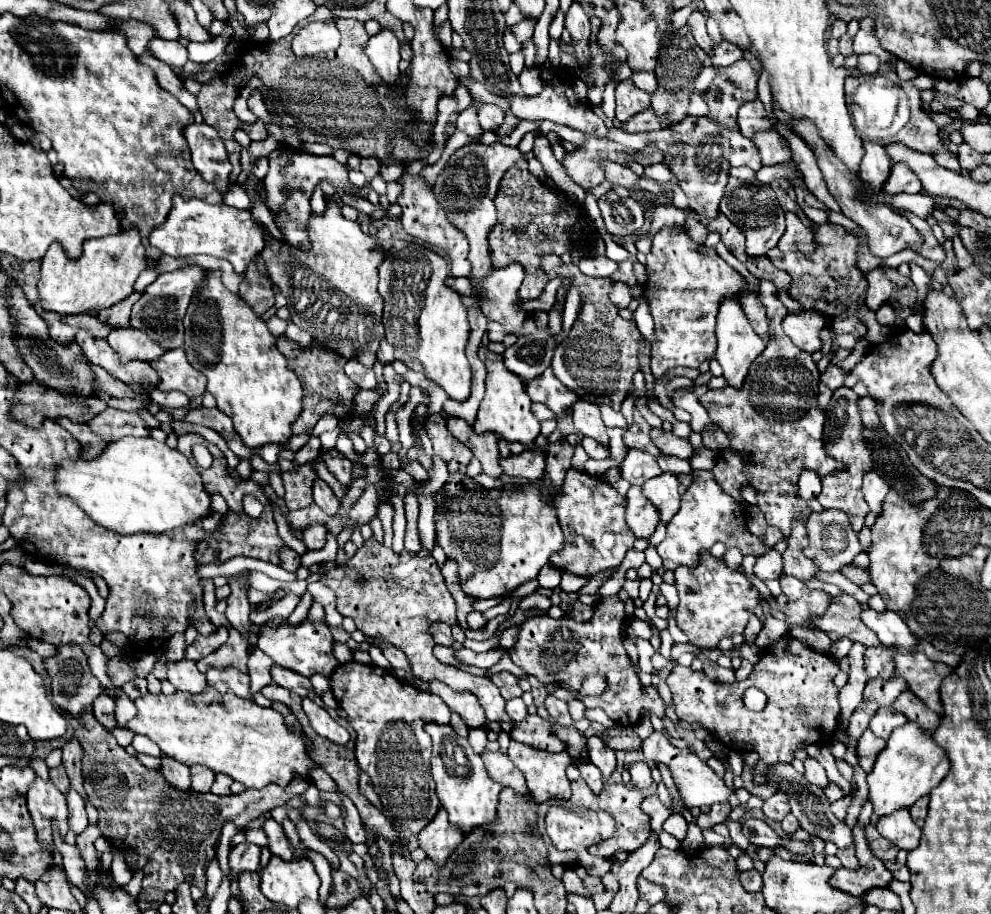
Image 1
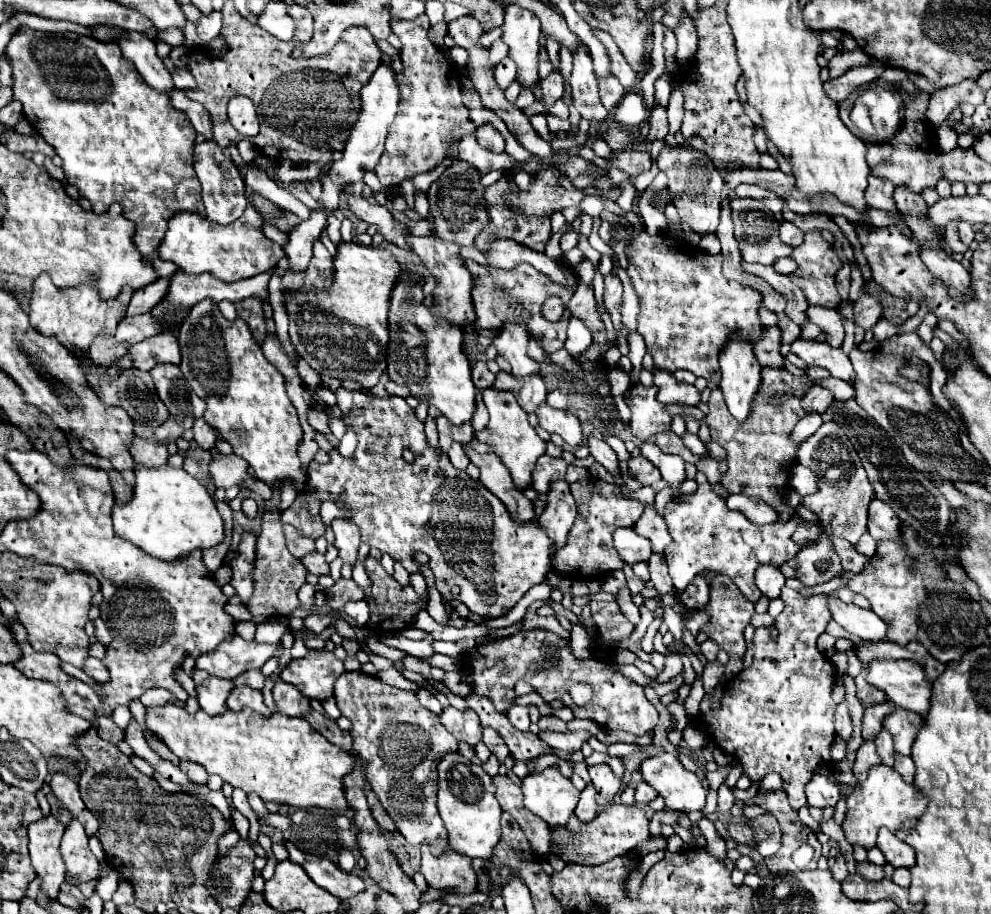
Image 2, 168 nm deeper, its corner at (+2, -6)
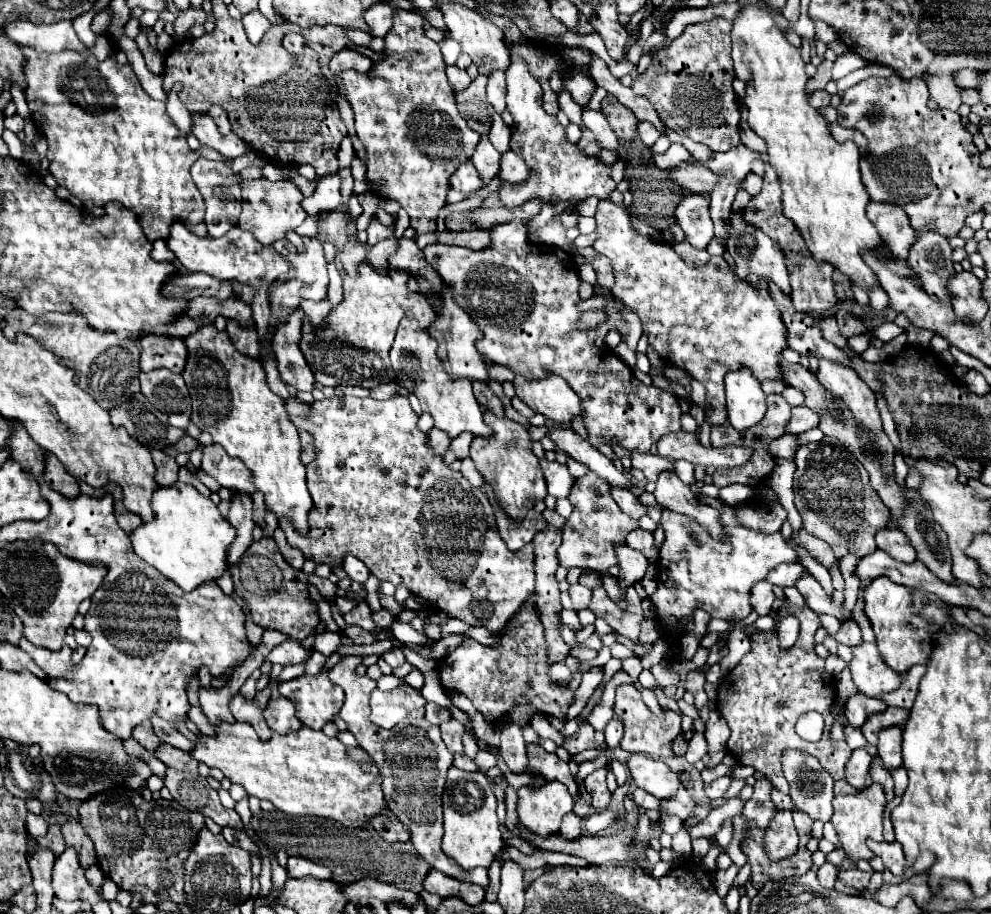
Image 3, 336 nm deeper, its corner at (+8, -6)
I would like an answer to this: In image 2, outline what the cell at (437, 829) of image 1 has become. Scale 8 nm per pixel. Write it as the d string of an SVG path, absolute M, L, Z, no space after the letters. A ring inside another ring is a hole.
M421 845L421 873L429 887L447 889L449 893L475 893L477 891L477 875L467 857L459 853L445 853L445 857L433 857L425 845Z

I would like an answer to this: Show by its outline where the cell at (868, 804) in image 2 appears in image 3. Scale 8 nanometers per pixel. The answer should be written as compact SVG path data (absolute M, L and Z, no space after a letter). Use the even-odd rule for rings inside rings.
M871 783L863 791L855 795L837 795L833 799L833 817L831 823L839 835L841 847L845 849L847 857L857 863L859 859L871 859L873 851L867 847L867 839L883 841L883 811L885 811L887 799L885 789L879 783Z

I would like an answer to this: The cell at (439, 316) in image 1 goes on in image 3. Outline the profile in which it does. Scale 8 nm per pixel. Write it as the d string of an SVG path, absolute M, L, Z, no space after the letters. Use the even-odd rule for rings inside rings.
M403 317L389 357L391 357L391 367L397 373L397 383L421 401L423 411L431 413L437 429L447 431L449 437L457 437L461 431L469 431L473 435L483 435L483 437L491 435L491 427L485 425L481 405L471 391L471 381L451 381L451 377L447 377L447 371L443 369L443 361L439 361L437 357L435 339L425 329L419 329L417 321Z

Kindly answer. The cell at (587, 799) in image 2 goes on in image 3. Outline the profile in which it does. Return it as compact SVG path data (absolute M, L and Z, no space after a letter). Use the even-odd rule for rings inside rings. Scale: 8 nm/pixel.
M567 813L567 817L563 817L559 833L565 839L577 839L577 837L581 837L581 829L583 829L583 819L575 813Z

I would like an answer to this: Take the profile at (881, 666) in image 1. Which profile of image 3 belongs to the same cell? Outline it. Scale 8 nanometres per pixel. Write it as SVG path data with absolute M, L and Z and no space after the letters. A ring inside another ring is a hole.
M857 691L845 703L845 717L847 717L847 721L851 725L861 727L865 723L865 719L867 719L869 713L877 713L877 711L885 711L885 709L887 709L887 705L883 701L871 699L871 697L867 697L867 695L863 695L863 693Z

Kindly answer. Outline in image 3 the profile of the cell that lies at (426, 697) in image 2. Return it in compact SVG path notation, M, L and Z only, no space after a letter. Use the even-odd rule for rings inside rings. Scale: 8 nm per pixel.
M427 703L427 705L425 705L425 717L427 717L431 723L441 725L443 721L449 719L449 711L443 709L443 707L439 707L439 705L435 705L435 703Z

